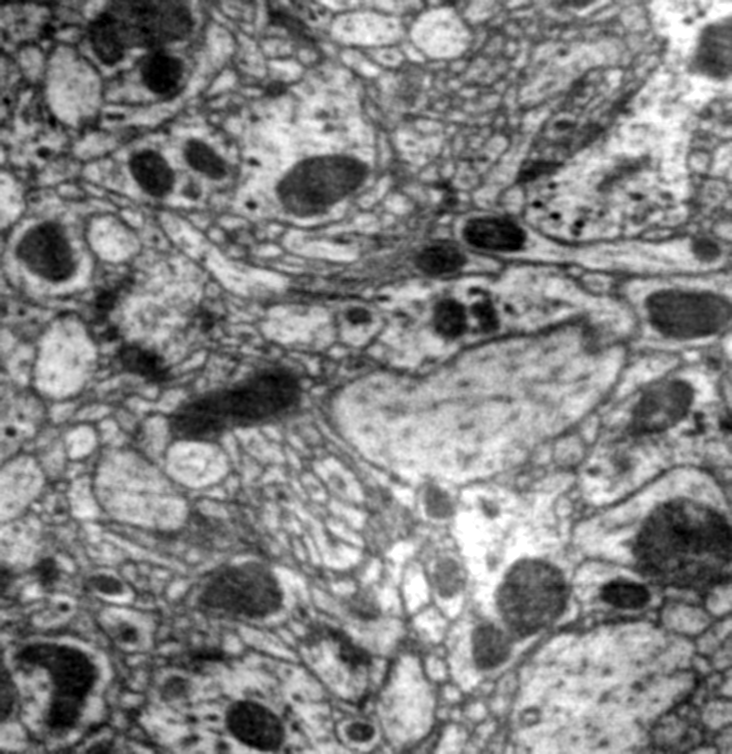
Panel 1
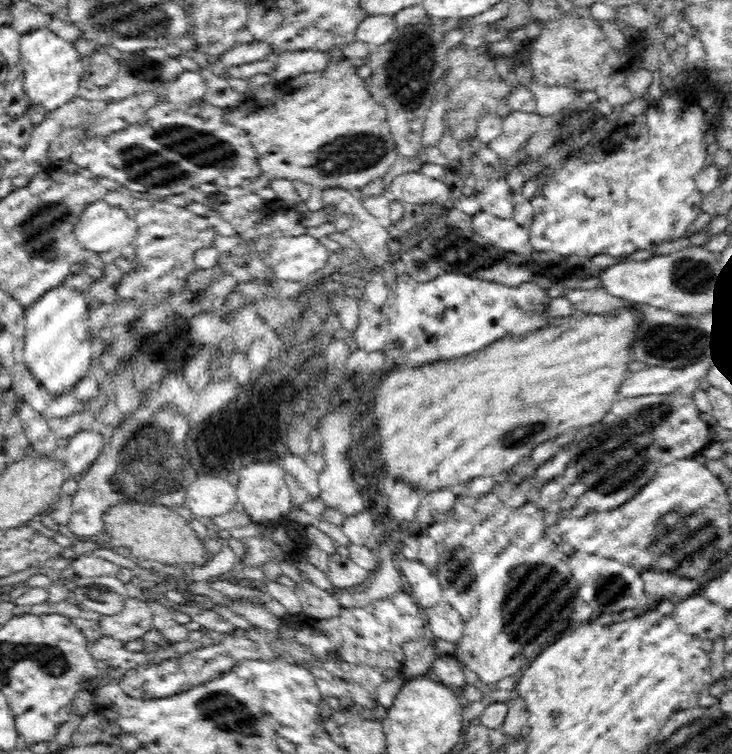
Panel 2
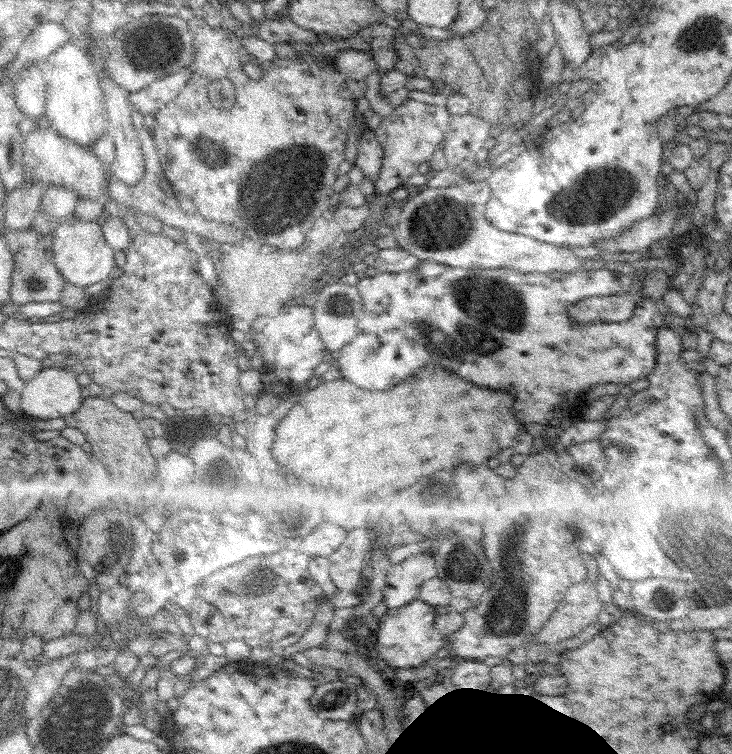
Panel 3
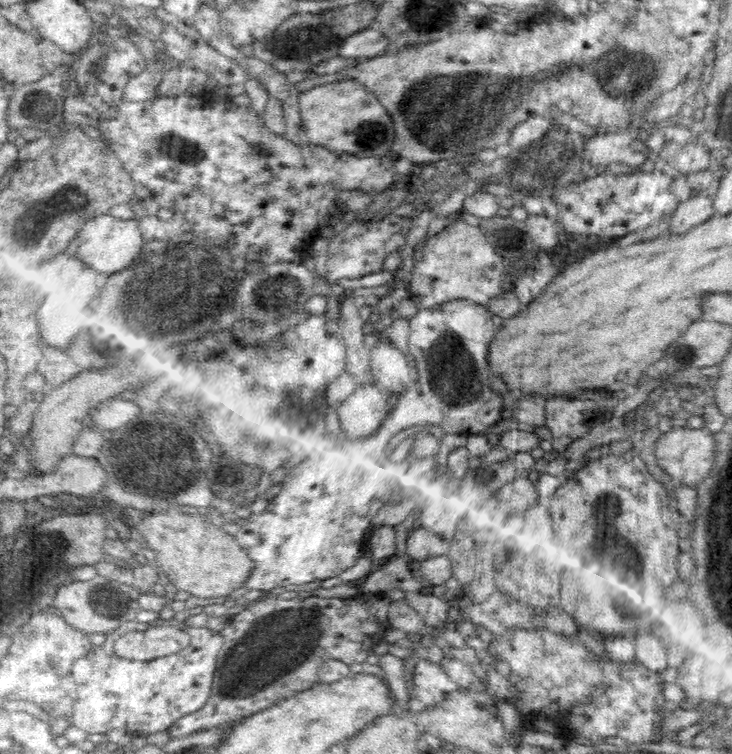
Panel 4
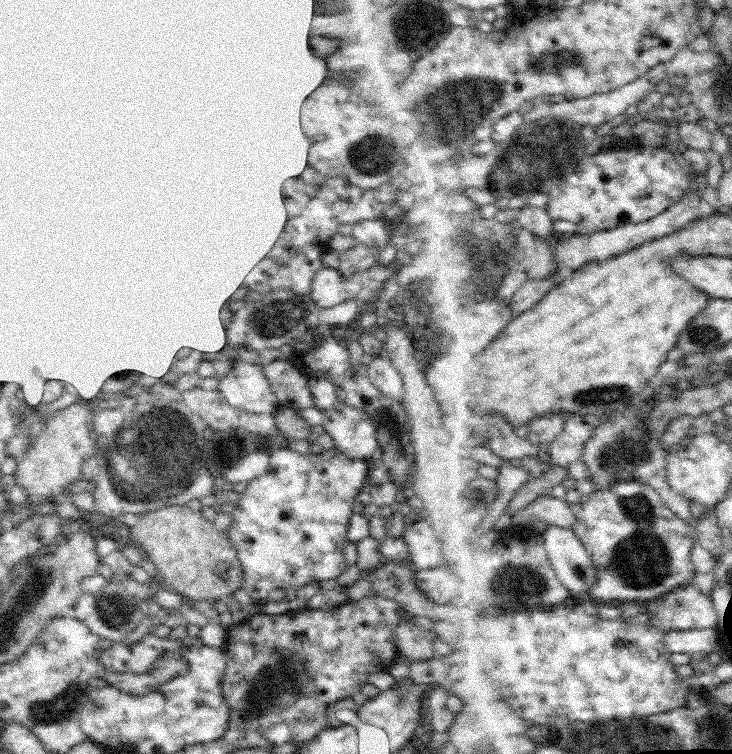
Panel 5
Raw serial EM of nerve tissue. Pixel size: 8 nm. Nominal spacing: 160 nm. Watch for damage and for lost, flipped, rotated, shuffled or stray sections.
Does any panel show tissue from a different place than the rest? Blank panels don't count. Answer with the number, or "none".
none

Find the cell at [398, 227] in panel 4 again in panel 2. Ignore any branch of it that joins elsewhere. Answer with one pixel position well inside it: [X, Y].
[296, 258]

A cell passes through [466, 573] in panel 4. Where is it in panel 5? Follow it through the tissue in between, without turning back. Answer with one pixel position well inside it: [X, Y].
[432, 452]

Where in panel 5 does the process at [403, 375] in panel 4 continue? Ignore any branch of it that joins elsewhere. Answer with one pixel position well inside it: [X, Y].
[383, 376]

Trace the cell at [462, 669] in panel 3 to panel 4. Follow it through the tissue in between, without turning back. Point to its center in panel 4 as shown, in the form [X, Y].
[432, 684]

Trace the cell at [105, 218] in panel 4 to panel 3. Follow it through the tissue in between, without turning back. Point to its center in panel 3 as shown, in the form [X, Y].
[82, 256]

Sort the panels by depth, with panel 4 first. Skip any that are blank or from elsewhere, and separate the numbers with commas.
4, 5, 2, 1, 3

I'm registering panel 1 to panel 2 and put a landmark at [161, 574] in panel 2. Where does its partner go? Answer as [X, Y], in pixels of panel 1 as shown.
[167, 558]

